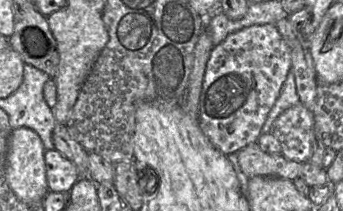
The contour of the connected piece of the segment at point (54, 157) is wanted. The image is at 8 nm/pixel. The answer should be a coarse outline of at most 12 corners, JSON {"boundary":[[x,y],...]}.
{"boundary":[[56,149],[44,153],[48,189],[69,193],[80,178]]}

